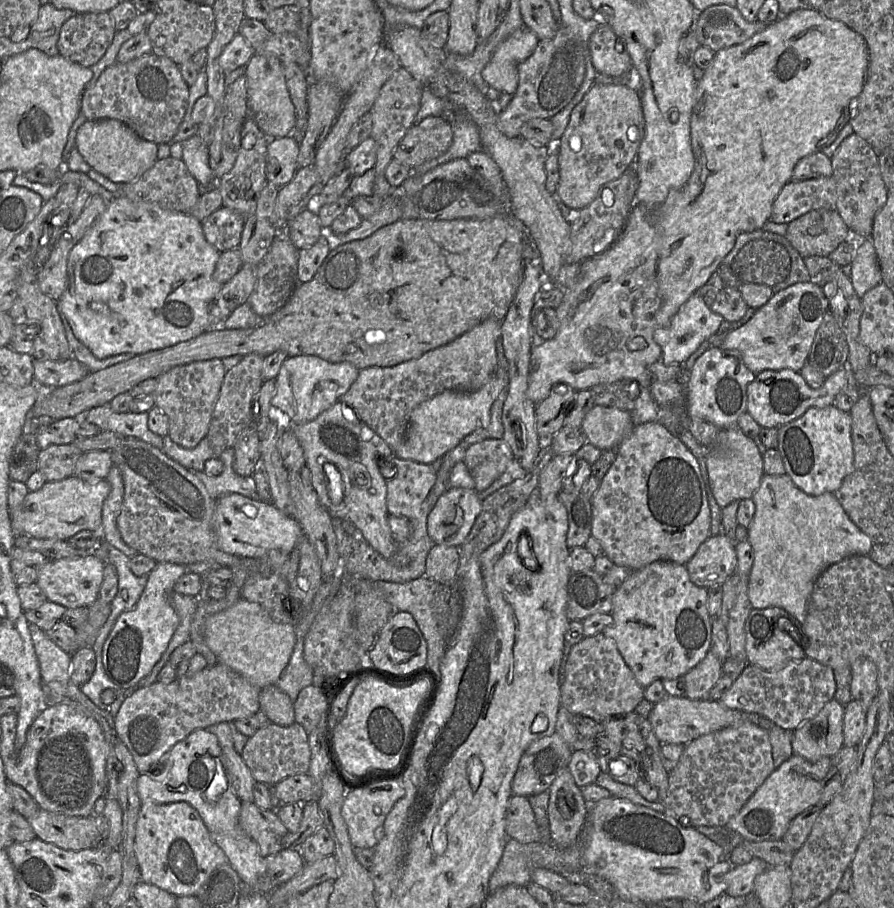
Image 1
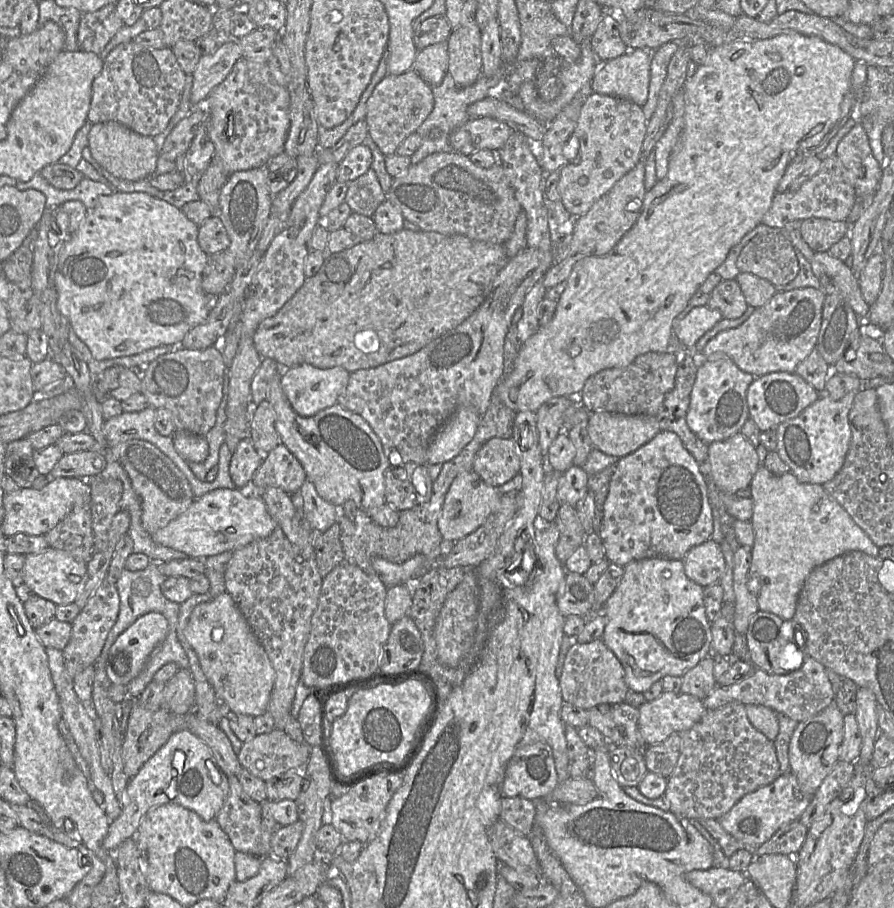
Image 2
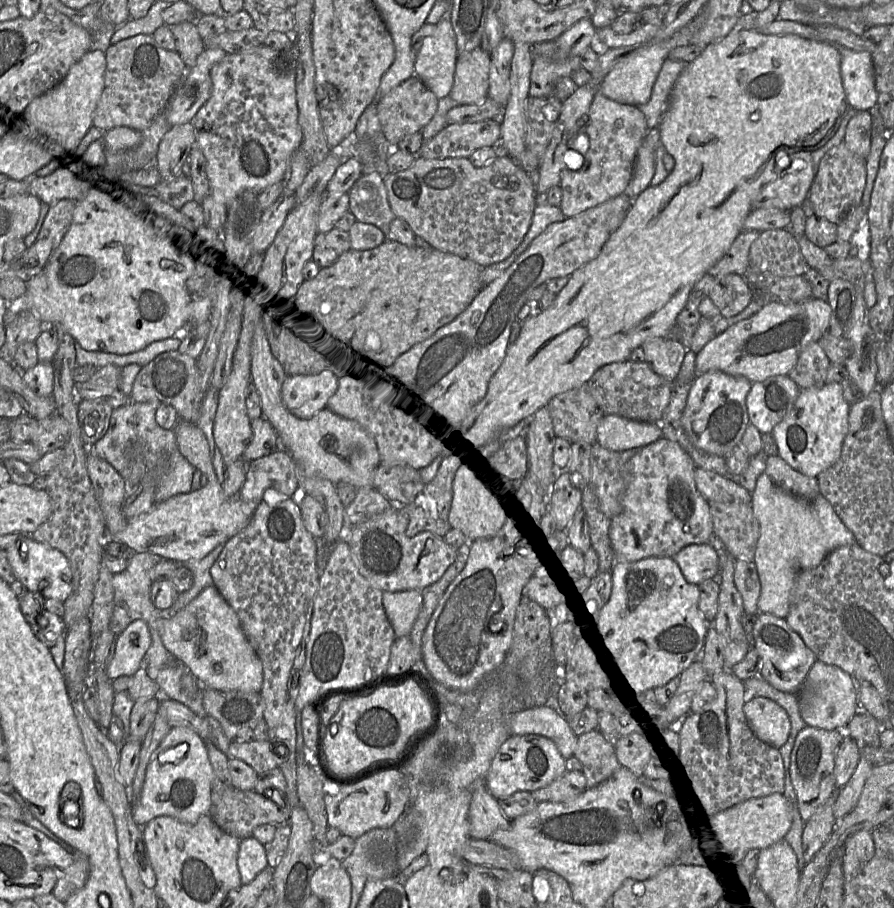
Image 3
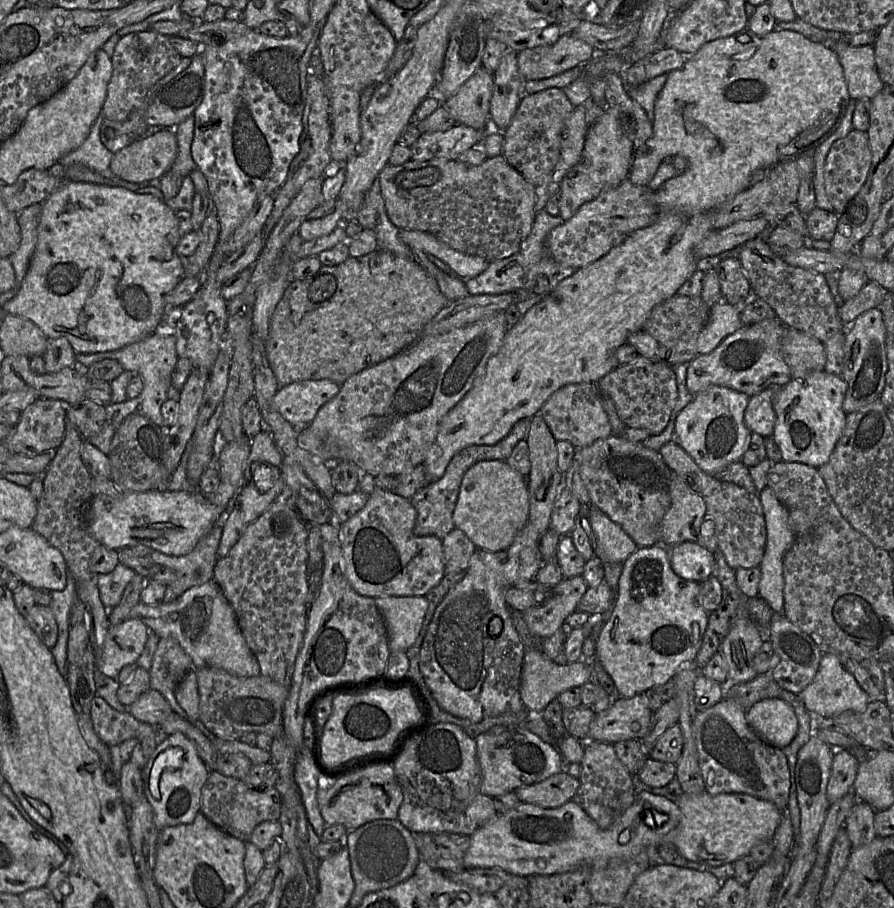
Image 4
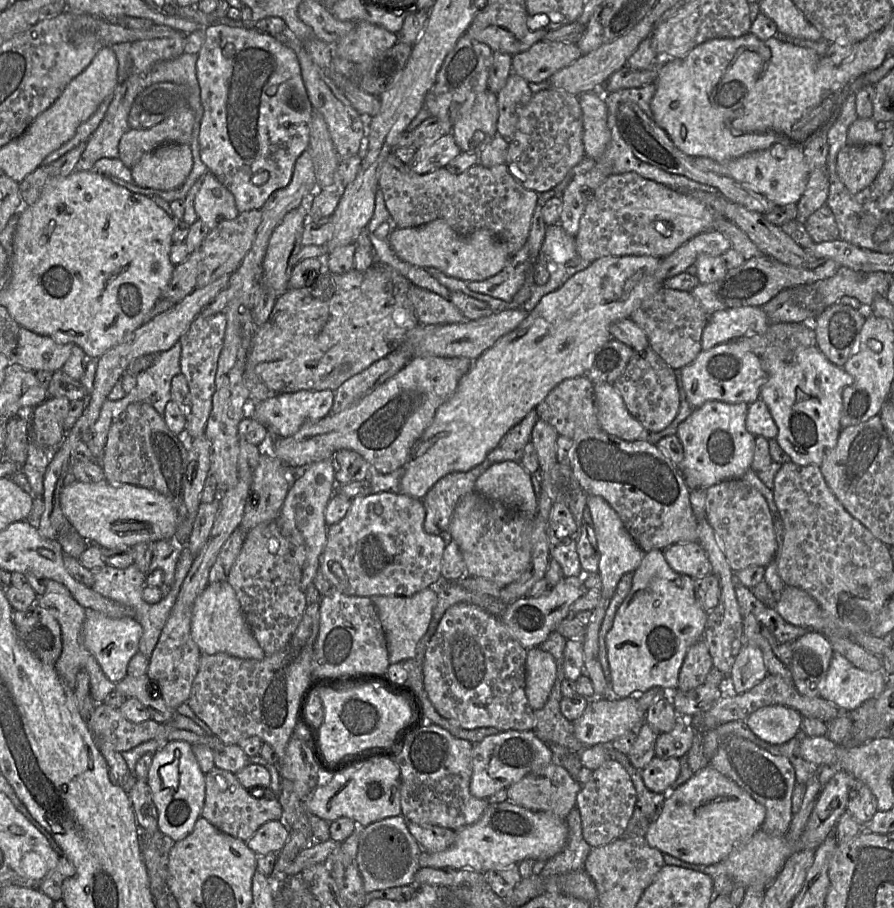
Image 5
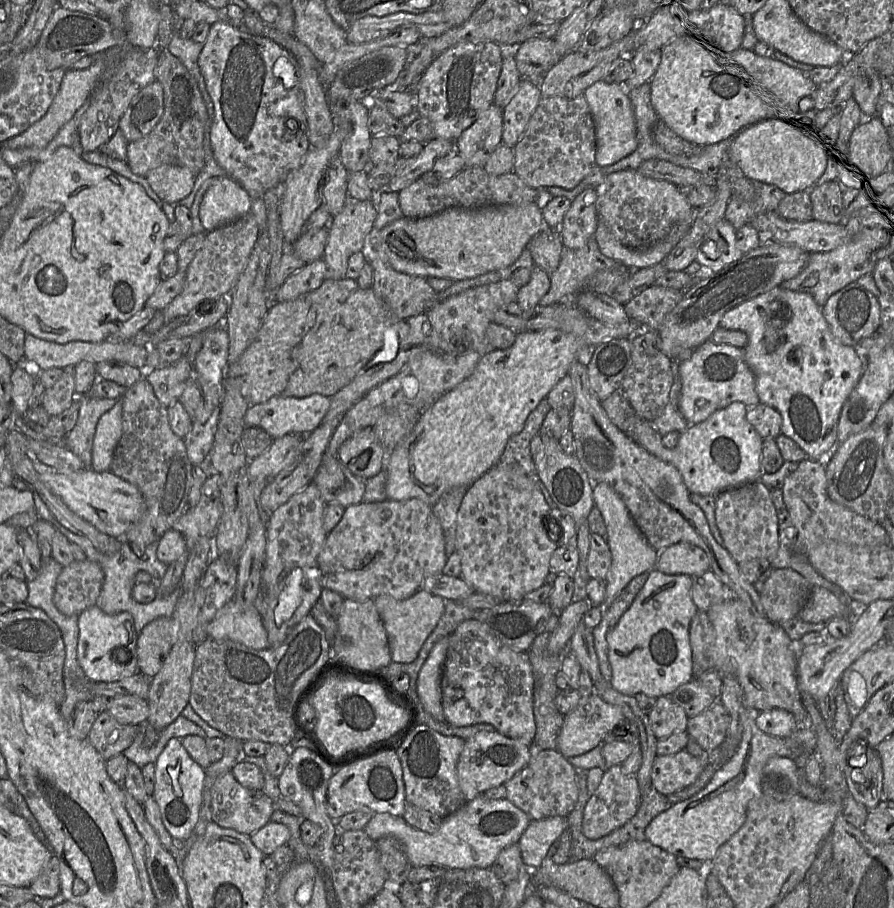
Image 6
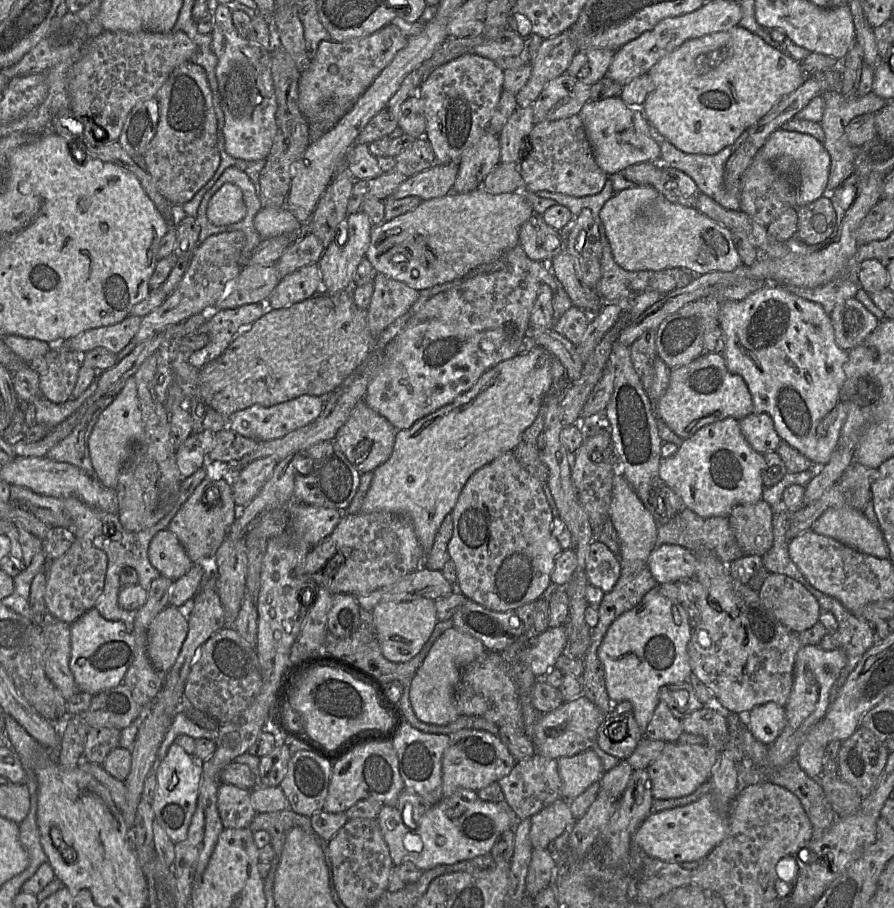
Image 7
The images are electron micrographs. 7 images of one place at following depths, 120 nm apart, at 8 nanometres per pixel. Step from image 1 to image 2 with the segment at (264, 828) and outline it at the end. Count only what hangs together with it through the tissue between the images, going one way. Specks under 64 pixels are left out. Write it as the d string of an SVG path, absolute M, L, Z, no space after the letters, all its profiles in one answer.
M228 776L229 793L215 820L229 837L235 851L264 858L270 852L271 832L262 826L262 806L244 791L237 776Z

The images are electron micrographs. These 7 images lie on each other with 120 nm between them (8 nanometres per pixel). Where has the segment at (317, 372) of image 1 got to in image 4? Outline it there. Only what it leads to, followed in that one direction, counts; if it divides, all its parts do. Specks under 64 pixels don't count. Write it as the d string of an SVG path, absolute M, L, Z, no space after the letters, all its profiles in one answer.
M328 379L294 382L278 388L273 406L287 422L304 428L339 393L340 386Z

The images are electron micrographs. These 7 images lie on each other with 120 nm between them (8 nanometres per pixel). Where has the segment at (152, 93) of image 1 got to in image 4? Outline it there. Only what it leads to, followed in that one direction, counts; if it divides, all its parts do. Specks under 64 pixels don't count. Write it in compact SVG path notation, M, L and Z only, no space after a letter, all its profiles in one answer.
M153 30L133 32L122 37L111 57L113 72L102 107L104 119L123 121L138 107L147 107L147 95L156 83L173 70L182 56L171 45L170 36Z

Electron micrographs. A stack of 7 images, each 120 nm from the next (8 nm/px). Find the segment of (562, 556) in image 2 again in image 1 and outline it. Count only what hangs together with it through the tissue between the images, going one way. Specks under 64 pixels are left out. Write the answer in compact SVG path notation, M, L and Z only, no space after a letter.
M560 491L557 495L568 514L568 532L566 544L571 550L584 546L591 535L592 505L591 499L579 493Z

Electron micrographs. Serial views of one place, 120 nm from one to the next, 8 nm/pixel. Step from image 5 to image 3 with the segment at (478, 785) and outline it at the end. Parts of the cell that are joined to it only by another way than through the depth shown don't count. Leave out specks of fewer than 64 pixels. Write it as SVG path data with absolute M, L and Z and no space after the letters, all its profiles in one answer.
M510 735L493 757L485 777L488 791L504 799L519 791L532 792L549 785L566 772L566 760L554 742L539 735Z

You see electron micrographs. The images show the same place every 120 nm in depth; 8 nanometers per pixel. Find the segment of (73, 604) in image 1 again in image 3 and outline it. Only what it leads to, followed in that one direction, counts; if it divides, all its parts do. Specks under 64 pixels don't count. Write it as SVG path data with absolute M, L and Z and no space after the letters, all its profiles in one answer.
M23 535L6 550L8 562L16 580L21 582L27 591L39 593L44 599L55 599L64 602L72 592L72 570L68 559L57 549Z

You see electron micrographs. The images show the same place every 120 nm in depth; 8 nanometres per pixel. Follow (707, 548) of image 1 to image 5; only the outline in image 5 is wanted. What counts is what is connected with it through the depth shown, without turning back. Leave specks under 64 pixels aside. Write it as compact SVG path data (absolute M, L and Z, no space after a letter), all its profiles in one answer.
M679 542L663 550L668 565L676 572L695 579L712 574L707 553L698 542Z

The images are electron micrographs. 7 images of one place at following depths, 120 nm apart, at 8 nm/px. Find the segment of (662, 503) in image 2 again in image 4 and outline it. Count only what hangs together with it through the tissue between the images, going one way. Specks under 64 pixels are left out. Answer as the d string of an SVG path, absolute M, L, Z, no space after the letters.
M672 473L669 482L670 506L660 521L660 545L672 547L684 541L693 541L715 554L718 543L714 531L714 523L707 516L704 498L691 490L676 474Z

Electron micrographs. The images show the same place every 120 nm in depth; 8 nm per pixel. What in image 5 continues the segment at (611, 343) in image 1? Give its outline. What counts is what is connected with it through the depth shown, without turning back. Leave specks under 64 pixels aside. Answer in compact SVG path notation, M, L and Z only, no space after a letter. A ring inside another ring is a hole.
M748 32L737 38L716 38L695 46L682 58L665 58L655 81L656 91L650 106L657 125L668 134L682 152L690 156L708 157L718 162L726 162L753 151L767 149L777 143L805 147L814 138L828 133L840 114L848 85L837 82L836 69L837 66L825 55L819 55L810 48L781 41L775 36L762 40ZM649 255L601 257L591 262L584 270L571 276L559 289L545 295L517 328L504 335L492 347L473 361L470 370L460 380L453 395L439 406L431 425L411 448L409 459L404 465L405 473L400 482L399 493L422 500L427 492L442 477L453 472L466 472L481 464L485 460L487 454L499 444L503 436L530 413L531 410L536 409L556 385L569 378L586 376L593 364L597 352L612 338L610 333L611 324L618 320L629 318L633 311L636 310L644 300L663 287L663 282L660 282L655 277L660 260L661 259Z

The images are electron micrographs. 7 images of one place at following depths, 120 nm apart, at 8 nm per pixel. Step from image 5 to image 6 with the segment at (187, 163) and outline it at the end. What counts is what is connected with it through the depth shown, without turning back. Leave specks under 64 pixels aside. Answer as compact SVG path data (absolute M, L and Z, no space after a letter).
M164 164L150 170L145 179L163 202L172 204L188 197L196 177L189 168Z

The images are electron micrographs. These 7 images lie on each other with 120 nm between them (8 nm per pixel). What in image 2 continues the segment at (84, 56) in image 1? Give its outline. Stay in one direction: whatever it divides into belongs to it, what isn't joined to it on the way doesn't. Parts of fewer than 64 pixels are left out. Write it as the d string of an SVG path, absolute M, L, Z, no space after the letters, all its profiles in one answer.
M116 3L83 13L77 32L78 50L100 54L123 25Z

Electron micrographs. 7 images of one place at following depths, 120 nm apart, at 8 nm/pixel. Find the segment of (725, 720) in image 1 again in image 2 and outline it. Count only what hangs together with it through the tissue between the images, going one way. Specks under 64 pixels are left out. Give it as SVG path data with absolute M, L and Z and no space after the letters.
M664 691L657 699L639 708L638 728L646 746L666 740L673 733L683 733L701 720L707 708L703 700L690 694Z

